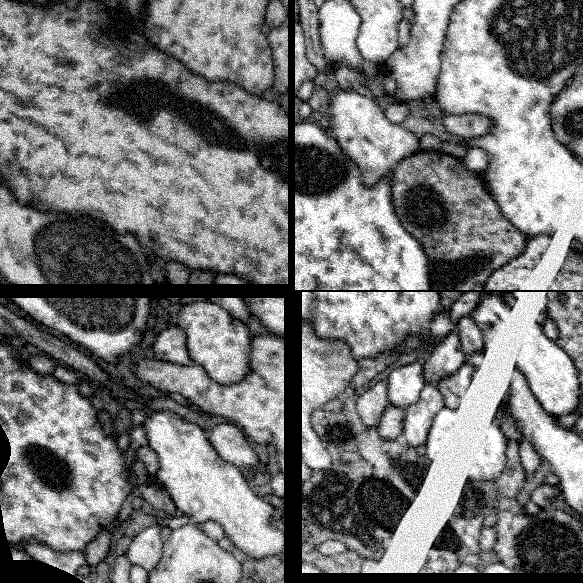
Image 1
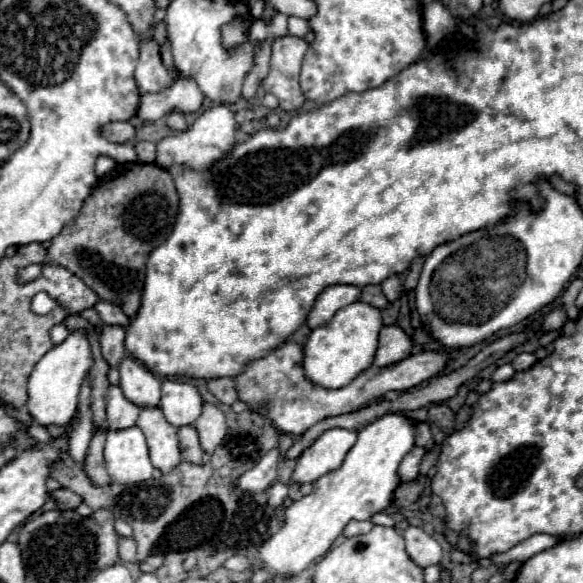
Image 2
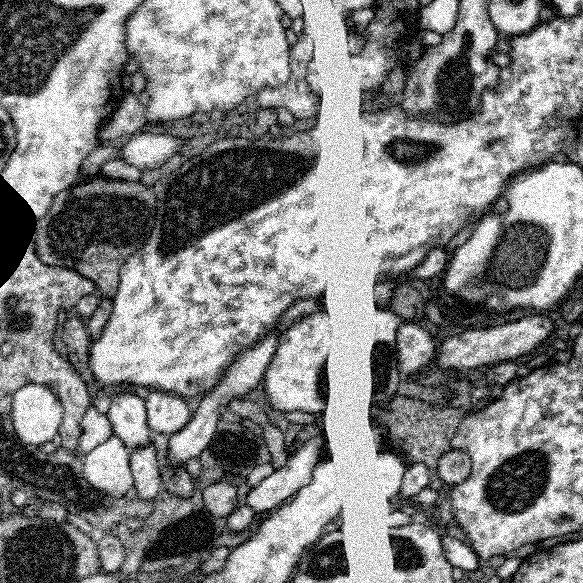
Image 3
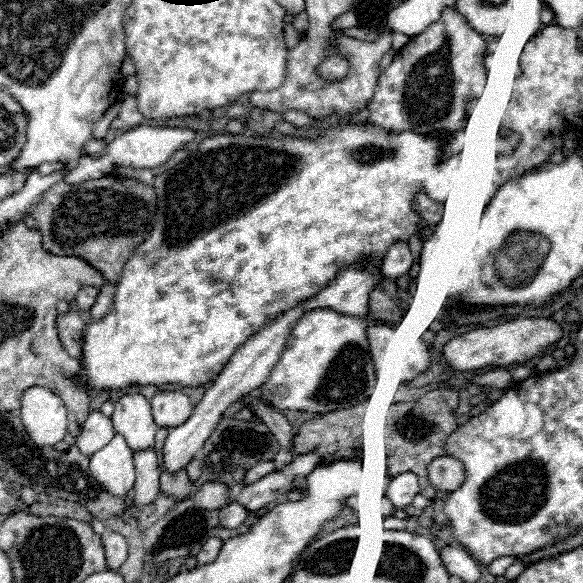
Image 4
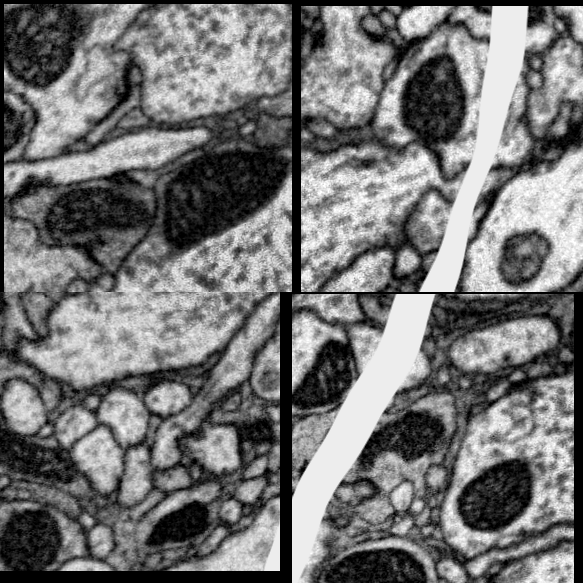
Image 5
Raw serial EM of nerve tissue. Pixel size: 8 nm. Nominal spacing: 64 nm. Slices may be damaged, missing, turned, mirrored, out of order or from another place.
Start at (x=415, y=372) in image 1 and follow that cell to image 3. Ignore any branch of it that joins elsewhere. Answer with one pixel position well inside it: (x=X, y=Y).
(x=165, y=414)

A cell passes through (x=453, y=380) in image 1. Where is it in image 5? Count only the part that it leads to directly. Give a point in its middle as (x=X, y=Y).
(x=77, y=420)

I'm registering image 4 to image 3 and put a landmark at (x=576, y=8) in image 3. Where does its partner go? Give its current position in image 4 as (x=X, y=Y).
(x=579, y=12)

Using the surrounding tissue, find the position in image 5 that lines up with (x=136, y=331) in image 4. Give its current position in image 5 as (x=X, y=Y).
(x=118, y=315)

